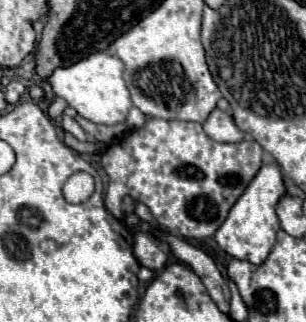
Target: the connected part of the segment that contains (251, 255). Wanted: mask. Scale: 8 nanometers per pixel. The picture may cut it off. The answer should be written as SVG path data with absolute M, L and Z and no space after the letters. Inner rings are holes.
M263 163L257 175L247 185L245 193L231 207L225 223L217 229L215 241L219 243L219 247L235 259L245 259L245 261L251 261L253 265L261 265L275 245L275 235L279 231L279 219L275 213L275 205L285 193L287 189L281 181L279 167L275 163Z

